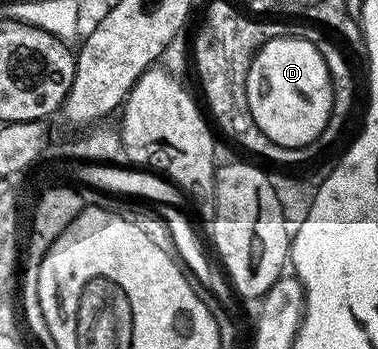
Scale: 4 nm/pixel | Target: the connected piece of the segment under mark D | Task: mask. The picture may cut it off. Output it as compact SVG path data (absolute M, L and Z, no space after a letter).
M279 36L269 40L263 48L254 54L254 61L248 70L246 79L246 97L248 110L260 126L260 130L269 140L276 142L279 149L293 150L311 144L330 121L330 111L334 108L334 87L330 84L328 66L320 58L320 50L312 46L310 39L301 40L295 36Z

